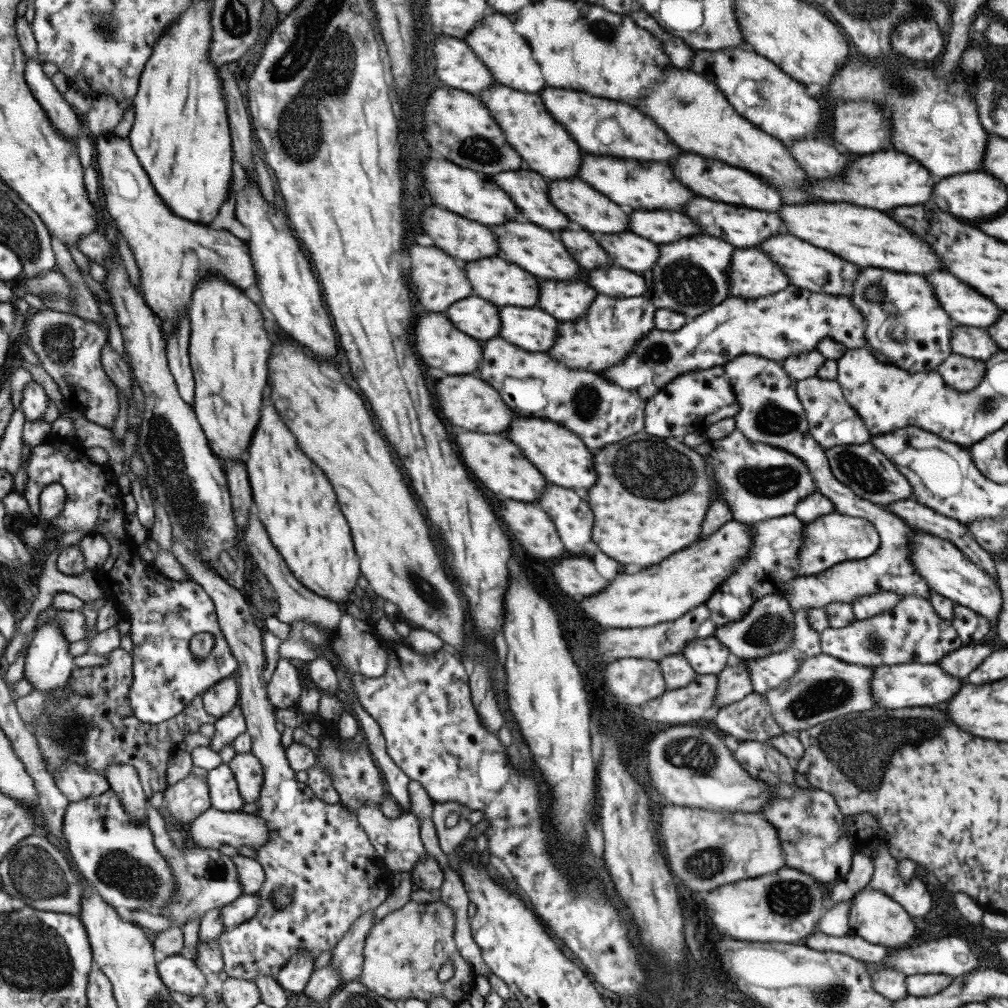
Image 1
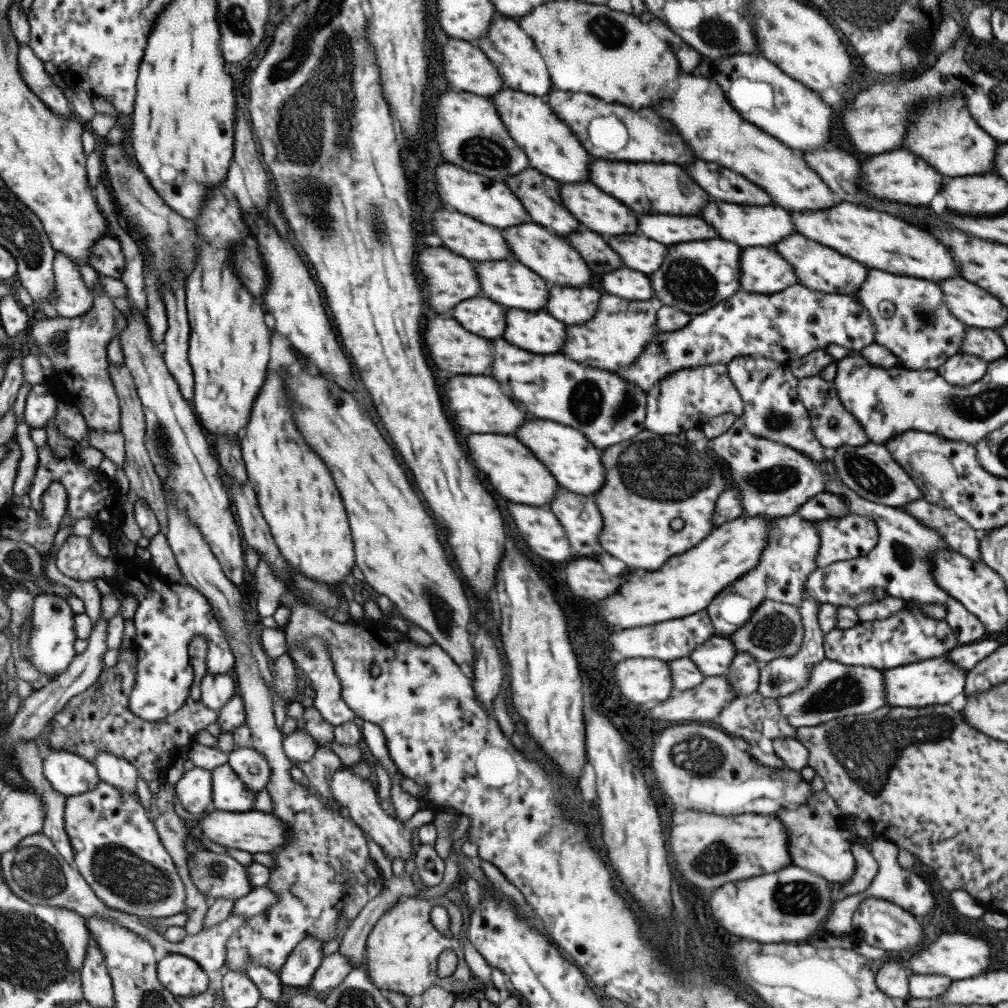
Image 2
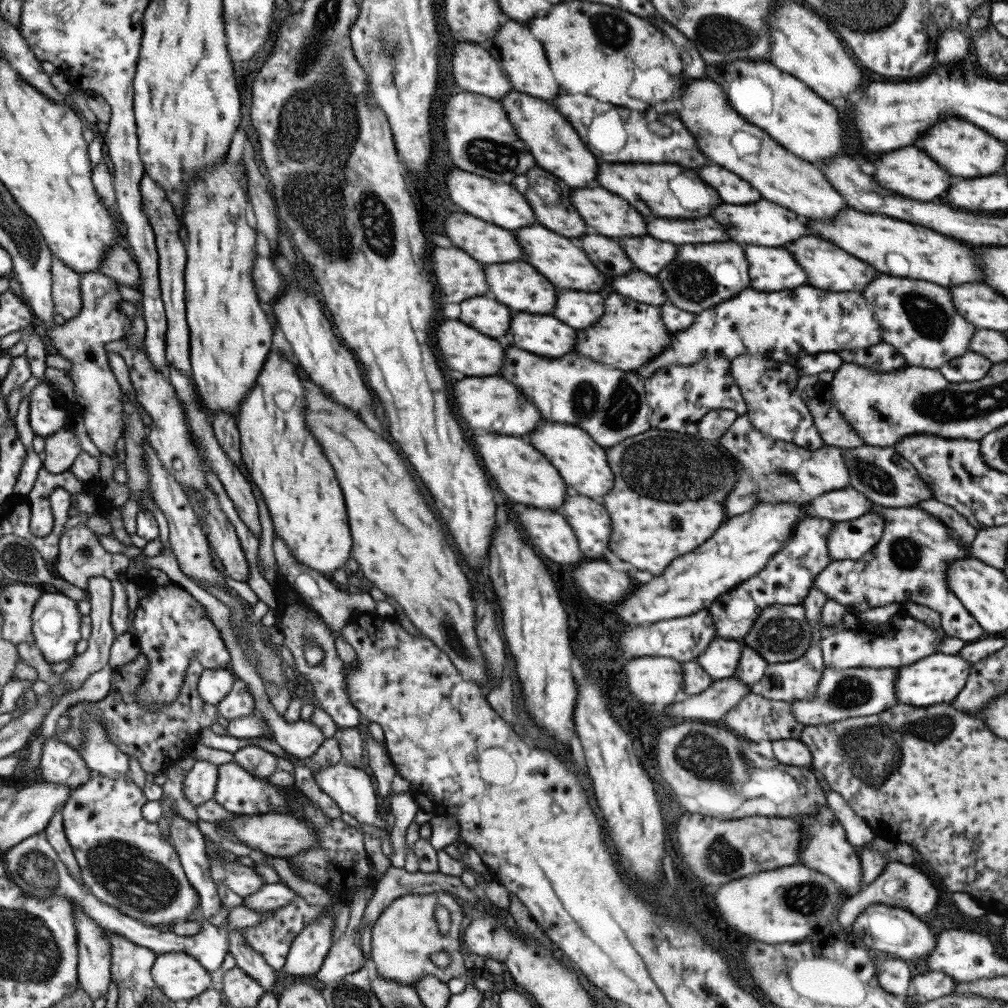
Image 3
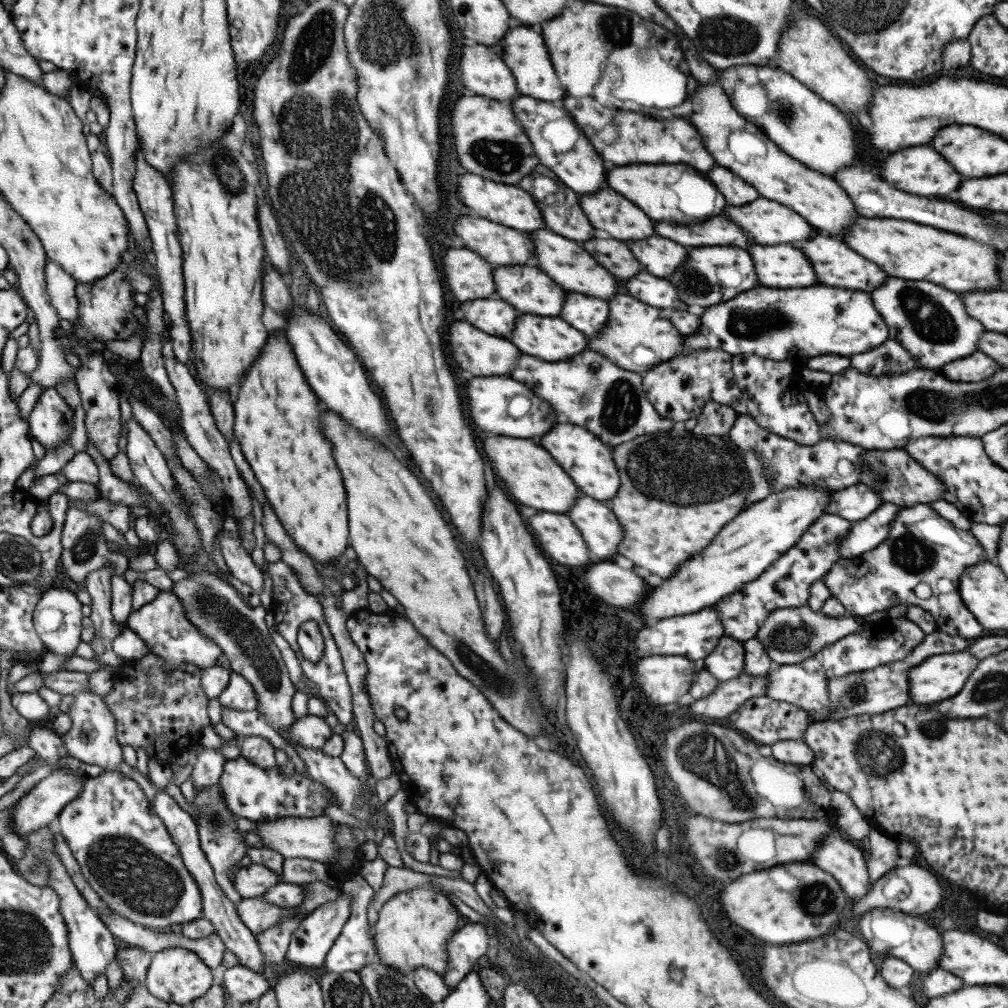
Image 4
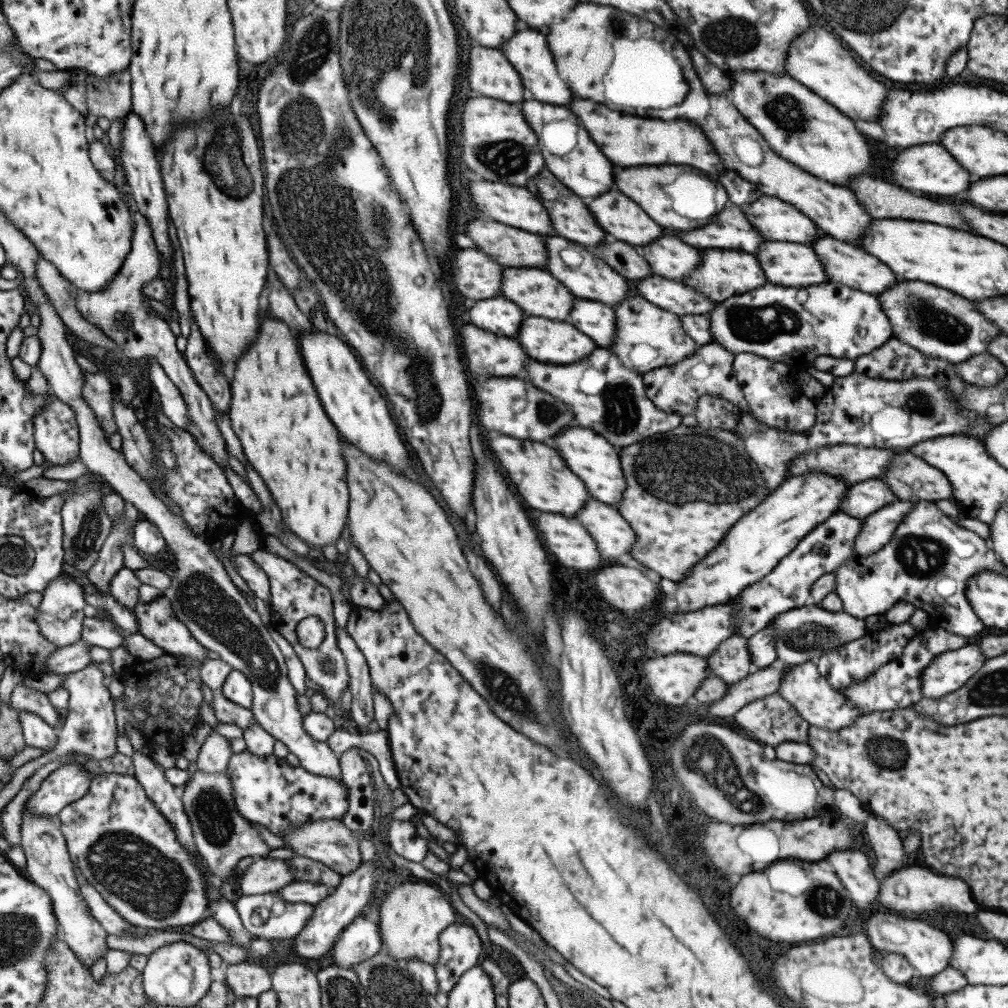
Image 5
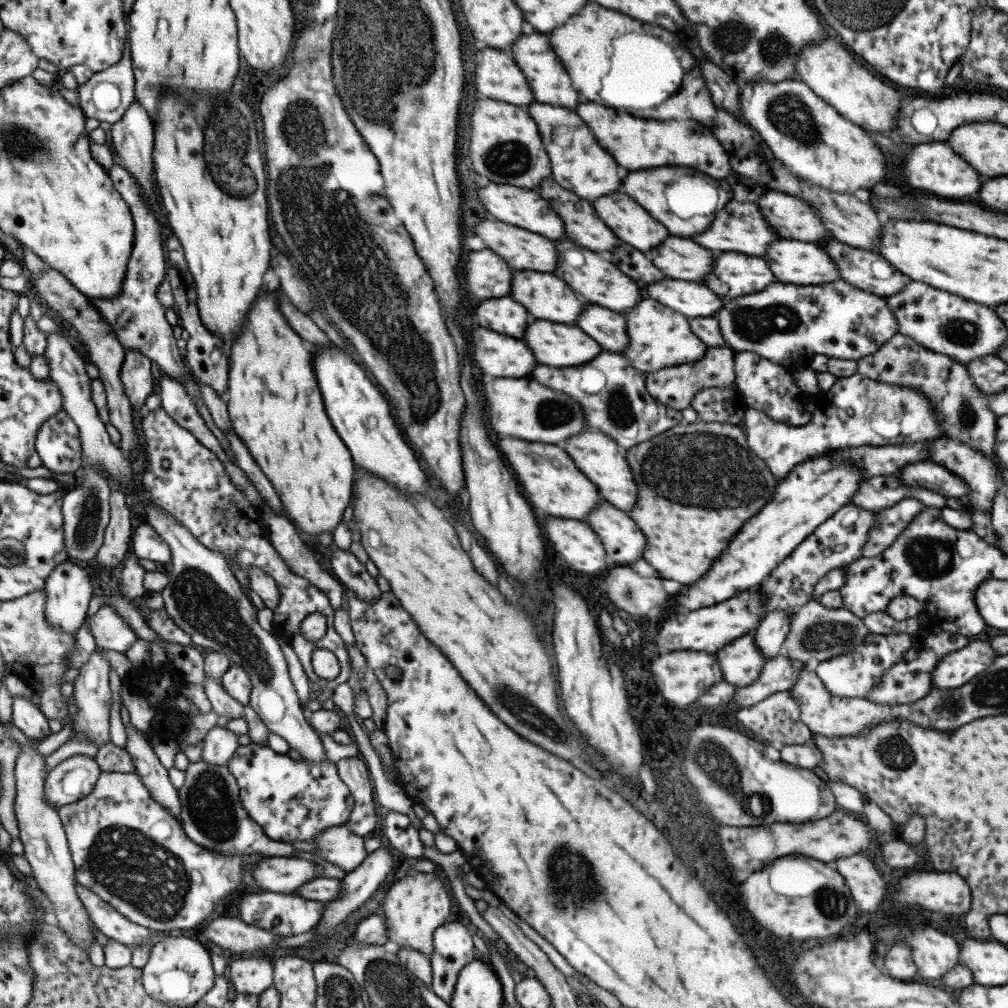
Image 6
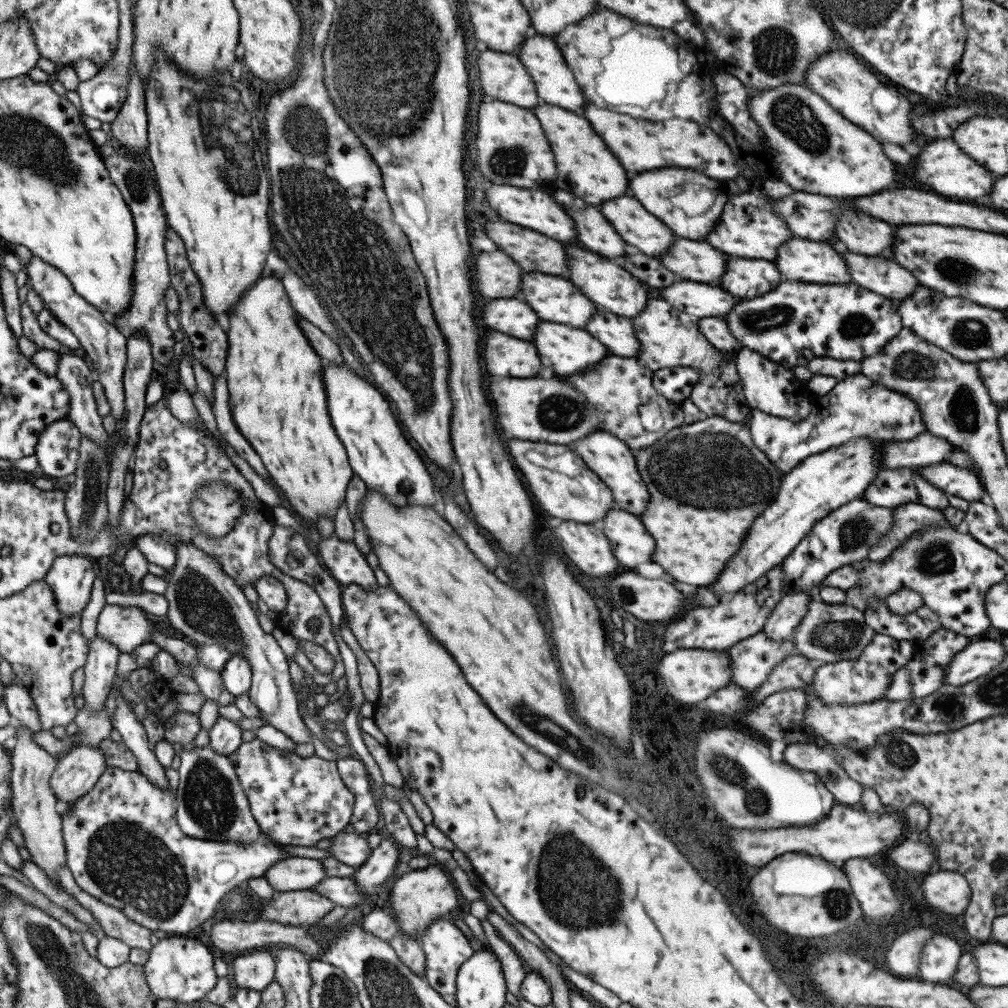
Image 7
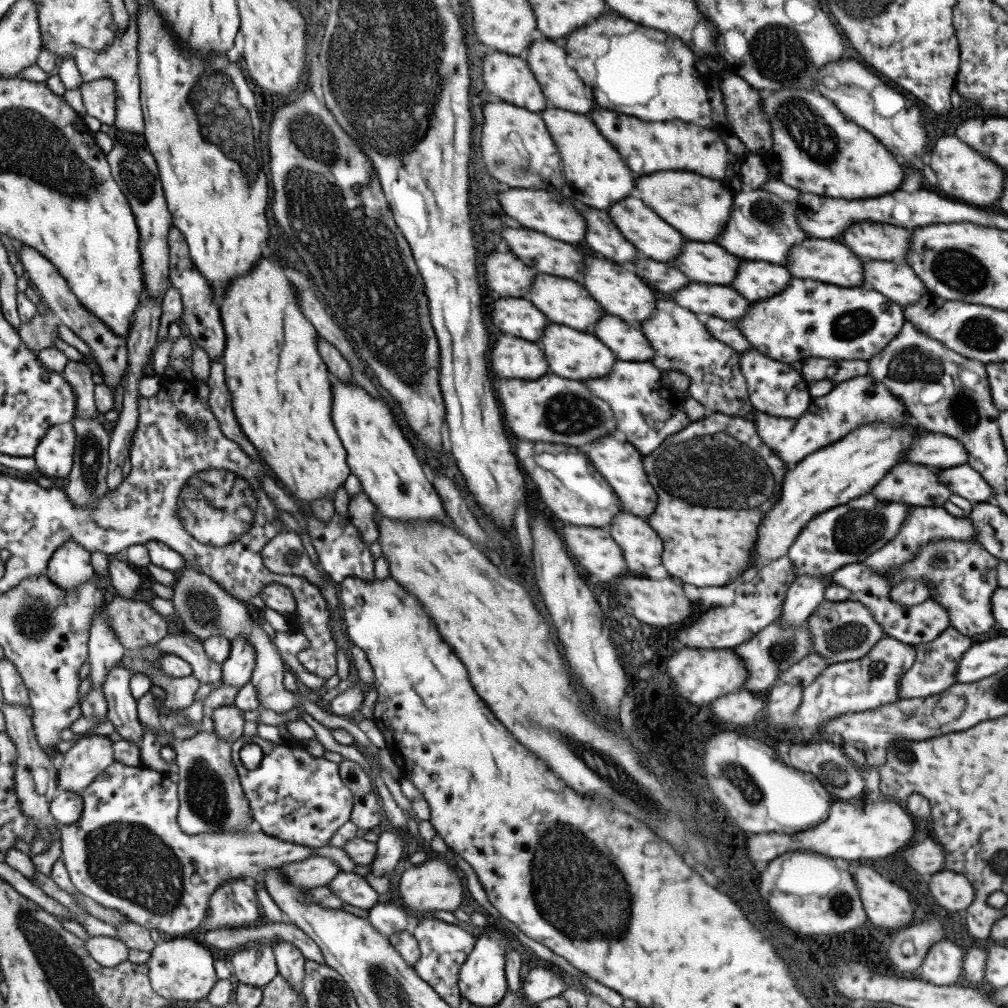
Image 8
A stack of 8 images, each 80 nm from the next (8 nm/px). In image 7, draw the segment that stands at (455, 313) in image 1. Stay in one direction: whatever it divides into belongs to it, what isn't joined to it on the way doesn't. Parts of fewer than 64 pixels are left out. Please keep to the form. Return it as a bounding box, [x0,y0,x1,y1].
[481,298,539,340]

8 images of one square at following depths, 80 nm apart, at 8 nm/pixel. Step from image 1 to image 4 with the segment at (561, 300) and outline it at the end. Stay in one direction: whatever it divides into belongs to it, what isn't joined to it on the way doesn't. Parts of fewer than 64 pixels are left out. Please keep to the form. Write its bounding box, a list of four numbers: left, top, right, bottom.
[559,291,607,336]

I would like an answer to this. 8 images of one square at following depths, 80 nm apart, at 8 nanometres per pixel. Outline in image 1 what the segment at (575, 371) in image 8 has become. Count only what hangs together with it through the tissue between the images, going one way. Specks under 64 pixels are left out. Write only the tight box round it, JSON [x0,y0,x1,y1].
[499,306,557,352]

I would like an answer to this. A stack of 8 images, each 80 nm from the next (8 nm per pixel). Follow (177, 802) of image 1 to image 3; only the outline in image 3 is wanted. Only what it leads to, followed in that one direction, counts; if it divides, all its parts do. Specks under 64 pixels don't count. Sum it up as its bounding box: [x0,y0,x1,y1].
[181,760,217,806]

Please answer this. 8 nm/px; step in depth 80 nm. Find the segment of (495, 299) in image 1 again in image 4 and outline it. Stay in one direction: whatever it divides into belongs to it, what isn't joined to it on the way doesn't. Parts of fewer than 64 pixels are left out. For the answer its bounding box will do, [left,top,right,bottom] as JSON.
[493,266,563,316]

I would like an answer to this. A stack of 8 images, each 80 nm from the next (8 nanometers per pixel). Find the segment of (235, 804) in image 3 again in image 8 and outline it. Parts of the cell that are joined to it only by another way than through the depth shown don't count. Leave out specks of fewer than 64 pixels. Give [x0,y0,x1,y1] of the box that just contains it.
[230,736,353,848]

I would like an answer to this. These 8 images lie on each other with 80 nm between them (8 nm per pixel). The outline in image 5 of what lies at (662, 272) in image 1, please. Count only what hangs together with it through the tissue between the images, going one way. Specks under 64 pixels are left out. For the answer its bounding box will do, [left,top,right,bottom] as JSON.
[676,248,767,303]

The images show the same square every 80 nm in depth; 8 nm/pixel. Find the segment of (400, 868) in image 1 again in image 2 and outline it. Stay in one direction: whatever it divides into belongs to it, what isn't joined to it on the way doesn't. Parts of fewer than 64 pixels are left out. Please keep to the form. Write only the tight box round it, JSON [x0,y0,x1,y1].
[329,767,434,865]

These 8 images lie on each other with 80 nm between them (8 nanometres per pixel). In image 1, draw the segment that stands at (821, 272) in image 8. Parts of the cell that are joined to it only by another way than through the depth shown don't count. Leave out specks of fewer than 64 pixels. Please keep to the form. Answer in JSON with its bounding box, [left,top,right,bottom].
[728,248,789,298]

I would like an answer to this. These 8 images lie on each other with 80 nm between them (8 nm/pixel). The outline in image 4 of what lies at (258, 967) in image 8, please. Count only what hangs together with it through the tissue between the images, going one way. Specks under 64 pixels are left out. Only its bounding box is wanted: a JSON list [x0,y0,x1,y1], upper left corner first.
[221,964,270,1004]

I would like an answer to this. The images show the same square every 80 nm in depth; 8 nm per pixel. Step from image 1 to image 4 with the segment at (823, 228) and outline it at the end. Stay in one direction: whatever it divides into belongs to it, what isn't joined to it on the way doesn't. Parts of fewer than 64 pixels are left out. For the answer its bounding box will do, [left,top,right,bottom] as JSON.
[841,216,999,295]

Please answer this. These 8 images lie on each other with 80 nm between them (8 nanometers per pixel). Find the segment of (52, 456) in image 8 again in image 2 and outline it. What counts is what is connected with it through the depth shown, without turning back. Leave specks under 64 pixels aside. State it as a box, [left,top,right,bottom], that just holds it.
[24,383,57,429]

